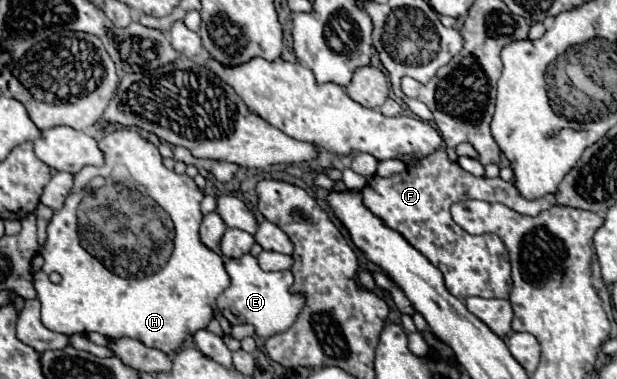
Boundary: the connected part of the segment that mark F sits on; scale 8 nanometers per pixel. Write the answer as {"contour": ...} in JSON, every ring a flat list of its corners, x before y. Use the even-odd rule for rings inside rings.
{"contour":[[436,150,434,154,430,154,428,158,424,158,424,162,420,162,416,168,404,170,396,176,390,178,372,178,370,184,364,186,362,190,364,194,364,204,378,216,384,220,386,226,392,226,394,230,398,230,418,252,422,252,436,268,442,270,444,280,446,280,446,288,460,300,468,298,468,296,482,296,482,298,508,298,510,296,510,286,512,286,512,278,510,278,510,262,508,262,508,252,502,244,502,240,496,234,480,234,480,236,470,236,466,230,462,230,450,216,450,206,454,202,460,200,486,200,486,202,502,202,508,208,520,212,520,214,528,214,528,216,536,216,548,208,552,208,556,204,554,194,546,194,542,198,534,198,534,200,526,200,514,184,504,182,502,178,476,177,464,170,460,170,458,164,452,164,446,156,446,150]]}

